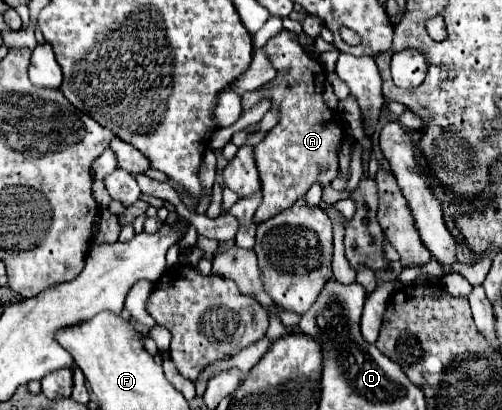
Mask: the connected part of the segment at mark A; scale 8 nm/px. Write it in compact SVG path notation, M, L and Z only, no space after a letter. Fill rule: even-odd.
M284 29L276 37L272 37L262 47L262 51L270 59L270 63L278 71L278 75L274 77L274 81L262 85L260 89L246 91L242 95L242 111L248 111L248 109L256 107L262 101L262 95L268 95L270 97L270 111L278 111L278 123L264 135L264 139L260 143L256 143L252 147L256 167L258 167L258 173L260 173L260 181L262 181L262 203L254 213L256 223L262 223L262 221L282 213L284 209L292 207L300 197L306 195L306 191L314 183L320 183L320 187L328 187L332 183L332 179L336 179L336 175L340 171L338 153L340 153L340 145L342 145L342 139L344 139L344 125L342 125L340 113L330 109L322 99L324 81L326 81L324 69L322 69L320 61L314 55L310 55L308 51L304 51L298 45L296 35Z

